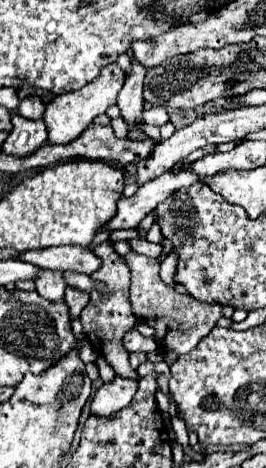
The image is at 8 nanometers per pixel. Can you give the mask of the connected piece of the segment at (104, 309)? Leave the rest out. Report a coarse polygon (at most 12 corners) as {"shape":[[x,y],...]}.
{"shape":[[110,240],[92,274],[108,292],[90,296],[84,334],[114,368],[138,380],[122,344],[136,318],[128,300],[130,268]]}

